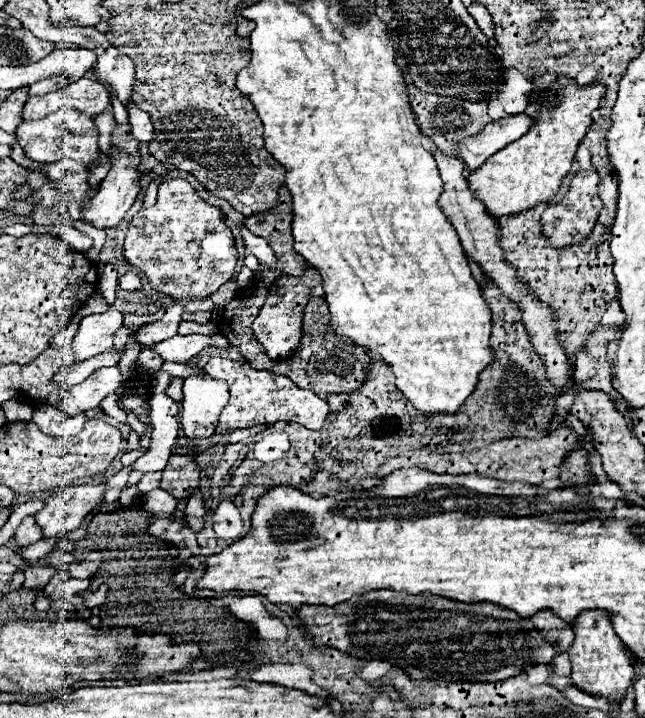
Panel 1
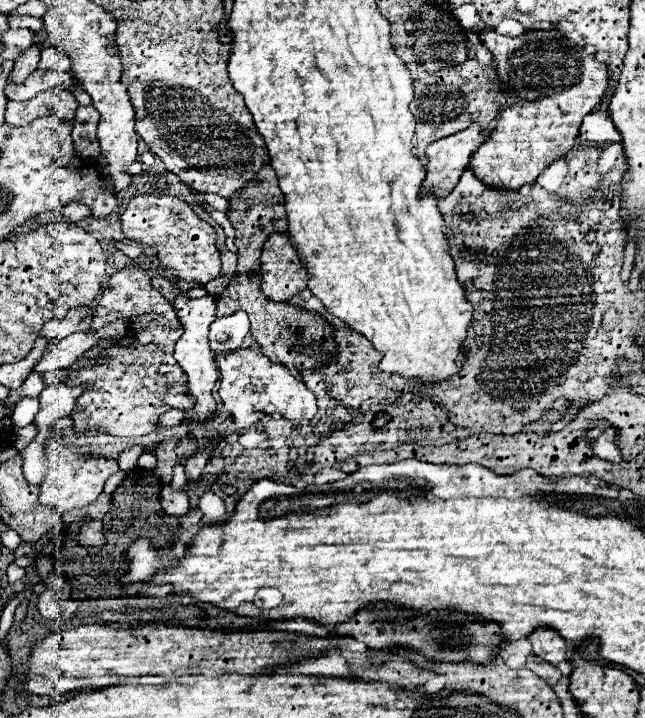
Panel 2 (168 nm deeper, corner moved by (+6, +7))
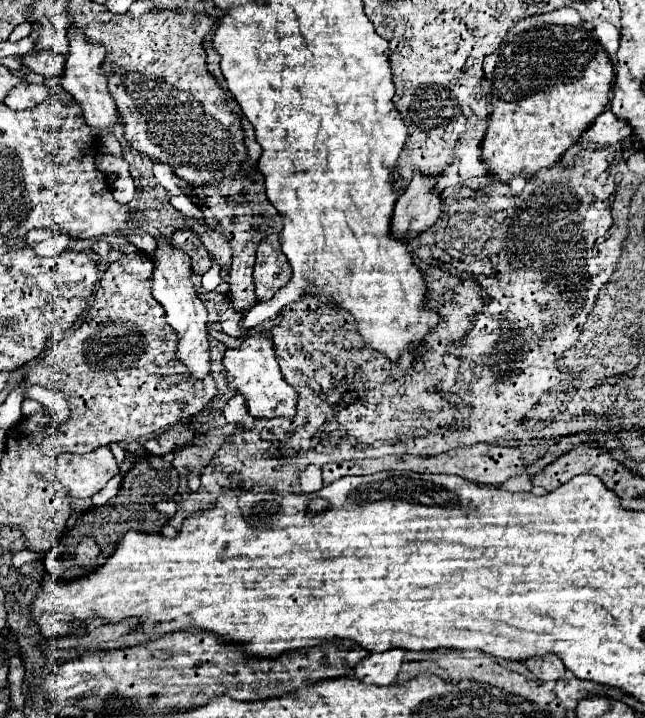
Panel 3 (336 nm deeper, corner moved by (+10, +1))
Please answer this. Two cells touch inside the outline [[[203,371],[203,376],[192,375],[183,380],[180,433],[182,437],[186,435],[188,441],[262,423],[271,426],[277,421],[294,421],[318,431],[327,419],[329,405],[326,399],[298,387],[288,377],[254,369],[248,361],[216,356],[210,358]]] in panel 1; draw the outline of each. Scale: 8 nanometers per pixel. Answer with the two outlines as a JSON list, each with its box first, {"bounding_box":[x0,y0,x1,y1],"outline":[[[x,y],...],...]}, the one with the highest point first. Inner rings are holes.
[{"bounding_box":[203,357,329,434],"outline":[[[212,357],[203,371],[212,379],[225,382],[229,388],[229,400],[220,412],[215,429],[216,434],[233,431],[234,429],[253,427],[253,425],[273,425],[277,421],[299,423],[307,429],[318,431],[327,419],[329,405],[315,392],[303,389],[283,375],[275,375],[271,371],[254,369],[245,360]]]},{"bounding_box":[180,374,229,440],"outline":[[[204,374],[203,376],[192,375],[183,380],[182,407],[180,410],[180,433],[186,435],[186,440],[206,439],[215,433],[220,412],[227,405],[229,400],[229,388],[227,383],[221,380],[212,379]]]}]

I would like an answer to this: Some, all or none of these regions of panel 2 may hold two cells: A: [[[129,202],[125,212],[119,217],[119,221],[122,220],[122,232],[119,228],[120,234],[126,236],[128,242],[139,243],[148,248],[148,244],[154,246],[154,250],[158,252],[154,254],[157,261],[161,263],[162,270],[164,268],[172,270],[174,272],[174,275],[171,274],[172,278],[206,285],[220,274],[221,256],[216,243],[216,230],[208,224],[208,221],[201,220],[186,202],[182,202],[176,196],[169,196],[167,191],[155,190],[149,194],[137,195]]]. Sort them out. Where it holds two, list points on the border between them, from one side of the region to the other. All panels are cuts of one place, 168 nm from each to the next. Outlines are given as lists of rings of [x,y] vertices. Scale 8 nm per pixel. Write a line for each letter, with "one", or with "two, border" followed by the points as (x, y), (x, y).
A: one

